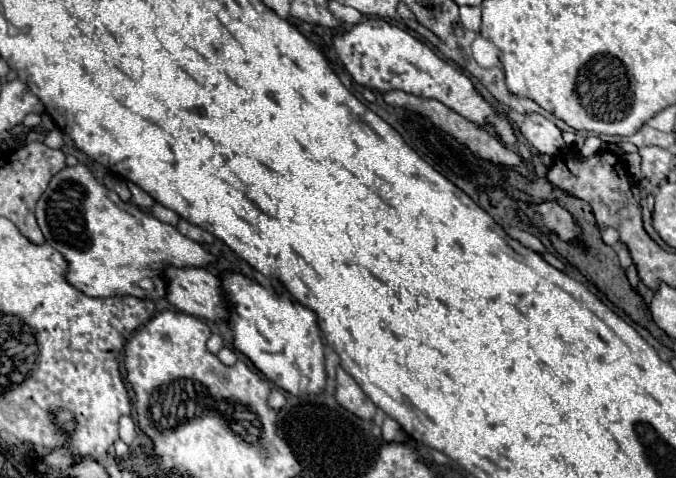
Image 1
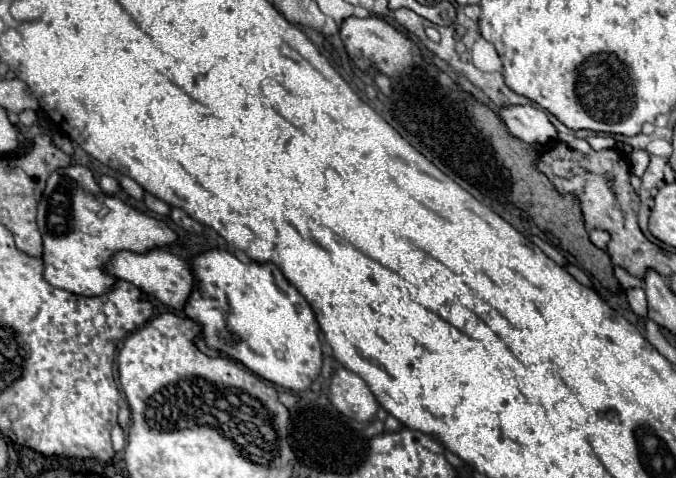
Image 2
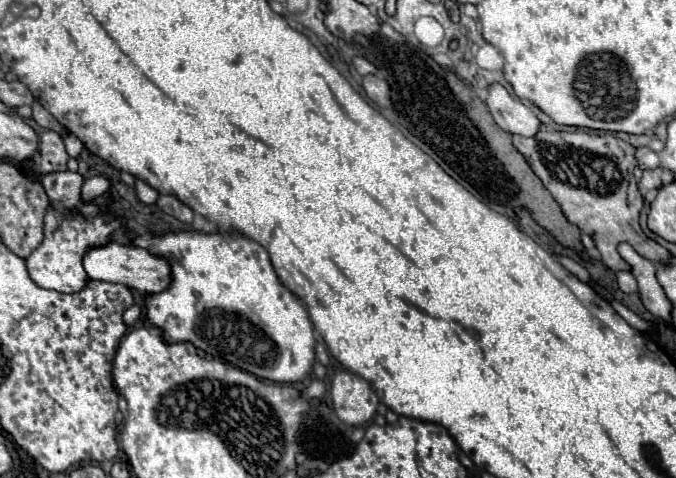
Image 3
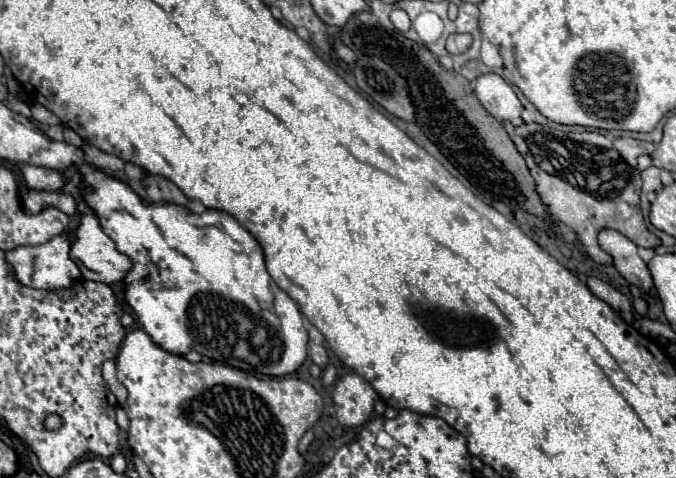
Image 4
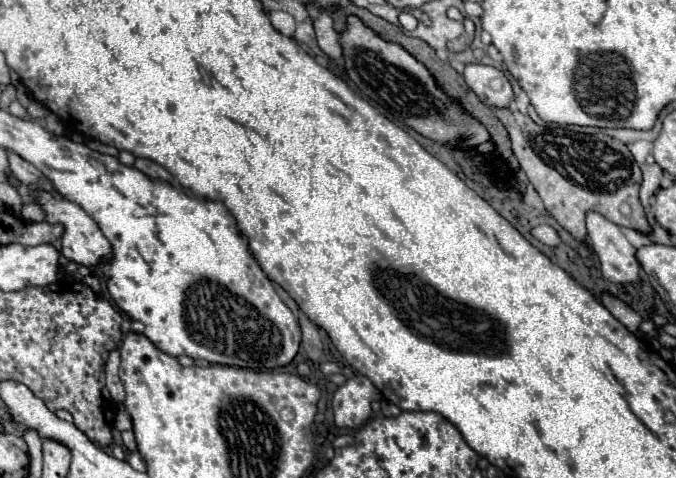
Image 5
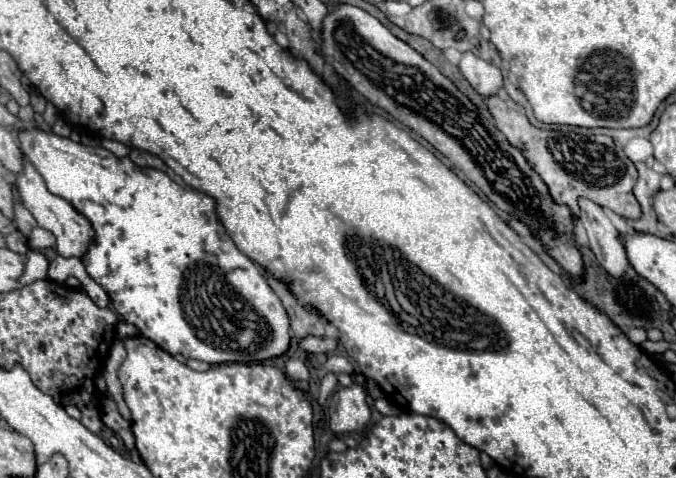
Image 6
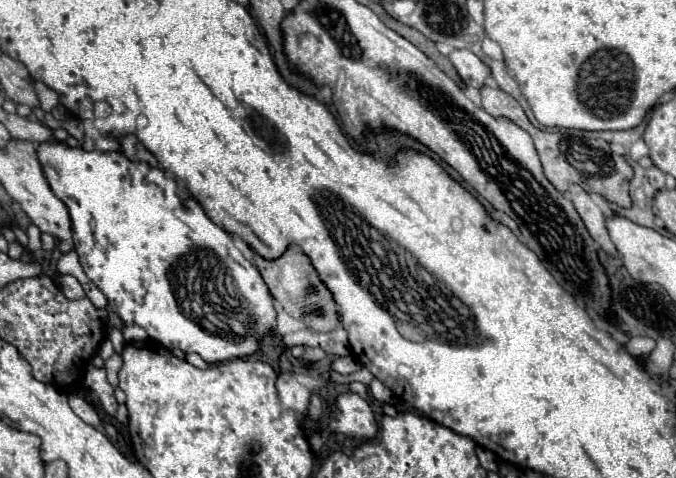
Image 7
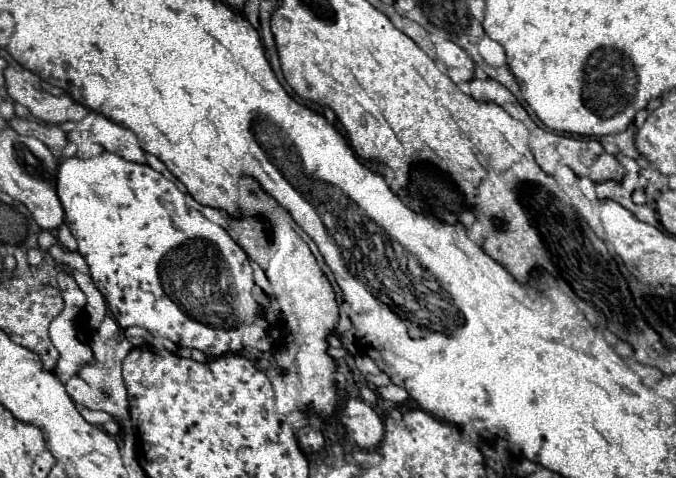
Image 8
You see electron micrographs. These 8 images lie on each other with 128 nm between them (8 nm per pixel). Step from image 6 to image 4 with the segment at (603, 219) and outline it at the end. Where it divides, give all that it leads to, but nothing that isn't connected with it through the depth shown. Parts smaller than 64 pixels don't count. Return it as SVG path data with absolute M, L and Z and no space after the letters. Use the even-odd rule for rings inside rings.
M602 230L598 242L608 254L612 254L614 266L628 282L642 288L646 294L656 294L648 266L638 256L638 246L634 242L630 242L626 236L614 230Z

